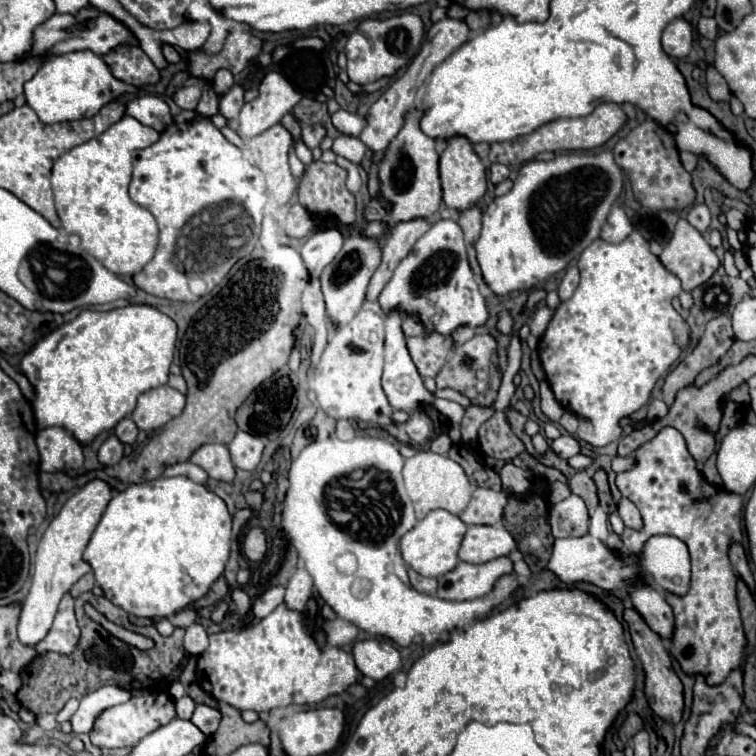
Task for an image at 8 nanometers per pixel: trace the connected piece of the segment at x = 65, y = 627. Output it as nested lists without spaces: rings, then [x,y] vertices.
[[[65,594],[59,604],[51,629],[34,649],[38,654],[49,651],[71,654],[75,650],[75,646],[79,644],[79,638],[81,638],[81,630],[75,620],[73,598],[71,598],[71,594]]]

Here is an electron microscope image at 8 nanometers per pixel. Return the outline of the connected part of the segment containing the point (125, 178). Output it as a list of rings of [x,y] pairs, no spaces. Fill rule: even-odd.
[[[123,116],[103,134],[71,148],[53,162],[51,188],[63,230],[67,234],[77,234],[81,238],[81,248],[119,276],[137,274],[153,258],[159,240],[155,216],[147,208],[135,204],[127,194],[133,150],[147,148],[157,140],[157,130],[141,124],[133,116]]]

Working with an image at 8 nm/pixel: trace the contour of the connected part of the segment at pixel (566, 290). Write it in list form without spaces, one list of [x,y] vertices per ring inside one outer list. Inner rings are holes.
[[[571,266],[567,272],[565,272],[565,276],[563,276],[563,280],[561,280],[561,284],[559,284],[559,298],[561,300],[567,300],[567,298],[571,298],[571,294],[575,292],[575,288],[577,288],[577,284],[579,284],[579,268],[577,266]]]

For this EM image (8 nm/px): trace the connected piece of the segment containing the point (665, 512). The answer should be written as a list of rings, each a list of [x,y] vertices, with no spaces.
[[[667,426],[657,436],[641,444],[635,452],[635,466],[619,472],[615,484],[643,516],[643,528],[625,528],[621,534],[625,550],[639,556],[647,538],[657,534],[677,536],[689,546],[691,554],[691,584],[685,596],[665,592],[667,604],[675,614],[675,628],[669,644],[671,656],[689,676],[701,674],[709,686],[721,684],[731,670],[737,670],[745,660],[747,636],[739,618],[737,606],[737,574],[729,560],[729,546],[741,542],[741,508],[743,498],[705,482],[695,468],[695,460],[685,446],[679,430]]]

